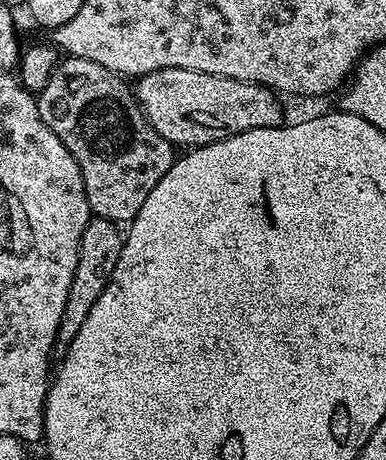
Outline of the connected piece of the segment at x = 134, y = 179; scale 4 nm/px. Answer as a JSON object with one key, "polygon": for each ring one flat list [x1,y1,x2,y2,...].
{"polygon":[[66,56,58,64,56,73,49,76,43,91,36,94,36,99,43,123,47,123,47,127,59,135,63,147,67,147,67,151,75,155,75,163,79,163,90,214,118,223,132,221,135,215,139,215,139,207,143,207,147,195,151,195,155,188,155,183,159,183,167,171,171,171,175,146,149,125,130,82,107,71,107,67,99,67,99,63,91,63,91,59]]}

